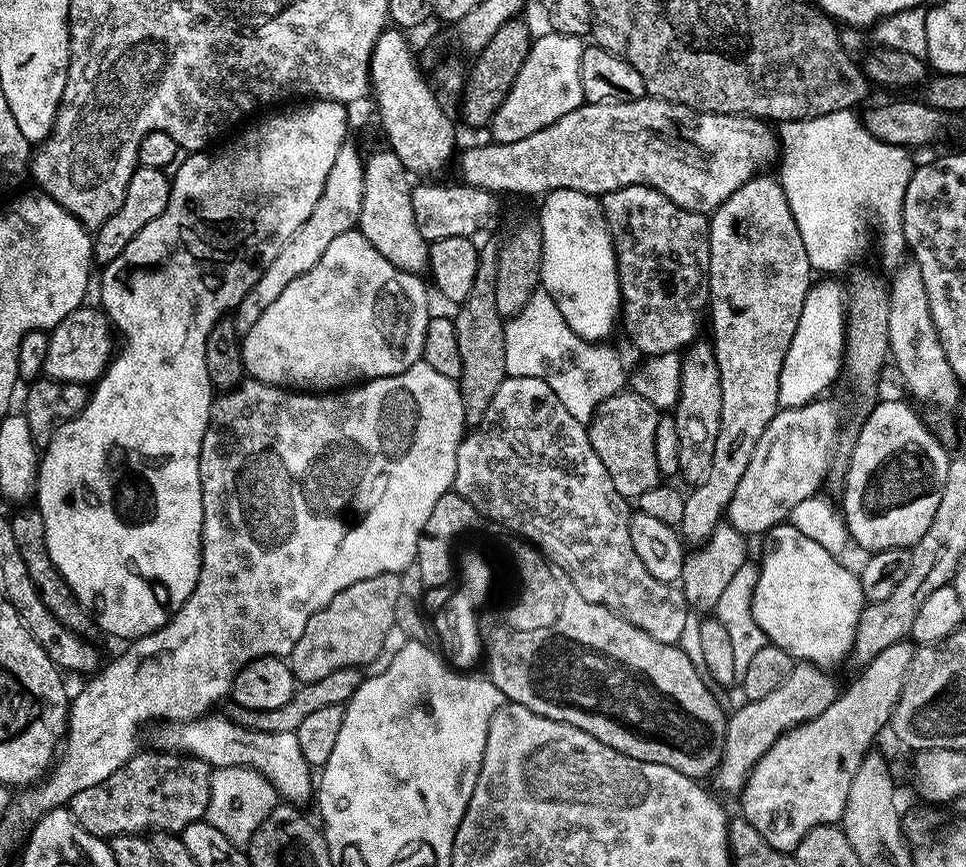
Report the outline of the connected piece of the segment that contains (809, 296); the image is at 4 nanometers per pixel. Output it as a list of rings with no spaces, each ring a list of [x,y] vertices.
[[[820,278],[815,281],[812,285],[812,289],[806,294],[806,302],[802,306],[802,314],[798,318],[798,330],[794,330],[794,338],[790,342],[790,350],[786,350],[786,362],[782,362],[782,378],[778,384],[778,396],[780,397],[780,408],[797,408],[802,406],[809,400],[815,400],[823,397],[824,392],[832,383],[837,379],[838,381],[842,376],[842,364],[841,361],[844,359],[844,337],[846,335],[846,292],[840,288],[836,288],[836,284],[832,278]]]

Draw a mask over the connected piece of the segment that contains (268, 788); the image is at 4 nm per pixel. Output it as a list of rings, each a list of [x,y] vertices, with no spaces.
[[[217,768],[210,778],[210,802],[206,819],[218,830],[222,830],[230,842],[244,846],[251,840],[254,830],[258,830],[258,826],[270,814],[270,810],[276,808],[277,803],[276,787],[253,768]]]

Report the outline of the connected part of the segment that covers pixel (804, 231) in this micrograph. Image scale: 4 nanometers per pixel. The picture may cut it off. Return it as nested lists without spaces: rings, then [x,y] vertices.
[[[847,108],[805,120],[786,120],[778,128],[782,149],[778,179],[798,222],[806,258],[820,274],[836,274],[832,272],[854,263],[867,250],[872,228],[880,235],[880,256],[888,272],[896,271],[906,256],[904,199],[914,171],[913,153],[874,138],[856,114]]]

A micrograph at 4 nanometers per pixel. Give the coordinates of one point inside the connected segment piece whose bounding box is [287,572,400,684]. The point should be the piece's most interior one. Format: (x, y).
(347, 633)

